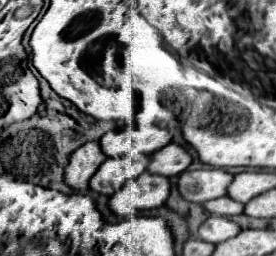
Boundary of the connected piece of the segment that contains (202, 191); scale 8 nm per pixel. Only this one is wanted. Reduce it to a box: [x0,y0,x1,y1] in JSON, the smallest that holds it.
[178,169,232,203]

